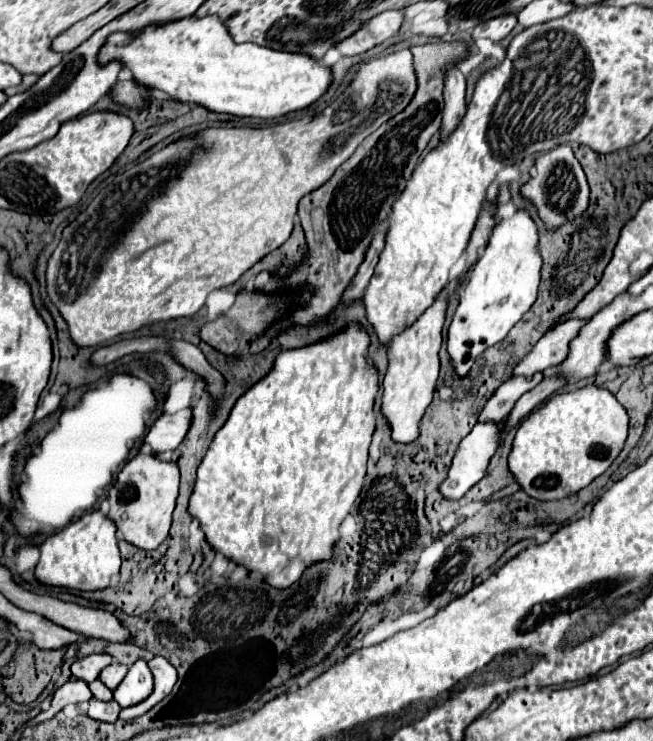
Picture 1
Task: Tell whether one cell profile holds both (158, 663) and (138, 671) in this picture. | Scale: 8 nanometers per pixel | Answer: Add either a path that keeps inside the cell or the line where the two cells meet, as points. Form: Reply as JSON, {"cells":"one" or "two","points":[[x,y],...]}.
{"cells":"two","points":[[122,708],[126,709],[133,705],[138,705],[152,693],[153,676],[149,667],[147,667],[147,662]]}

